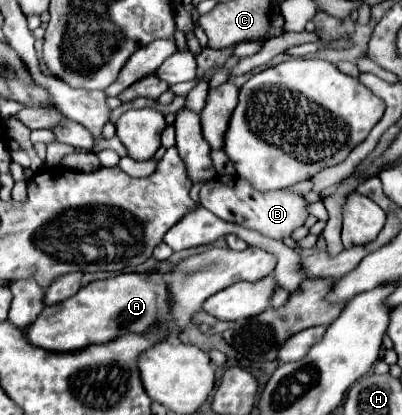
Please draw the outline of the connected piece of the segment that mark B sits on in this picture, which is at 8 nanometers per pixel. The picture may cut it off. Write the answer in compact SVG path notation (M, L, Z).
M218 175L216 179L208 181L200 189L200 205L212 211L216 217L228 223L236 223L246 229L254 229L264 237L270 239L286 239L292 235L294 229L302 227L308 213L308 201L290 189L280 189L280 191L268 191L262 193L252 187L250 181L236 177L236 175Z

